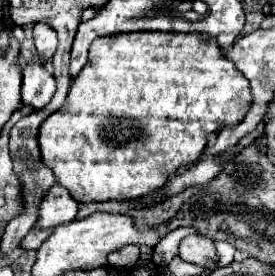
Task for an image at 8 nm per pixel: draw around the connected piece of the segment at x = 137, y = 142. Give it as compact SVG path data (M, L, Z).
M132 32L96 38L90 46L88 64L72 80L64 106L40 126L42 162L80 204L134 200L162 188L170 174L196 162L206 148L208 134L226 124L238 124L250 100L248 80L222 54L216 40L206 34Z

